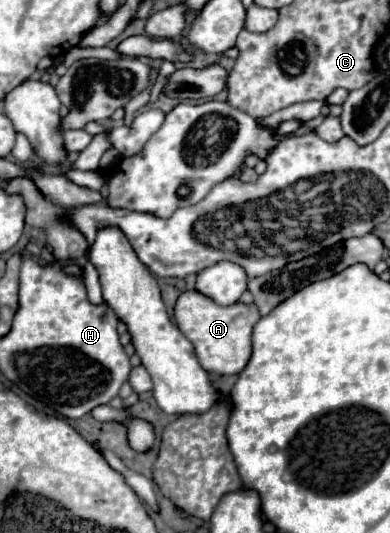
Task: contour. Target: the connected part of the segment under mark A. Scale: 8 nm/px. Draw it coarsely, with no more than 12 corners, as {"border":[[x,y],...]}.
{"border":[[184,291],[174,319],[206,371],[250,361],[254,303]]}

